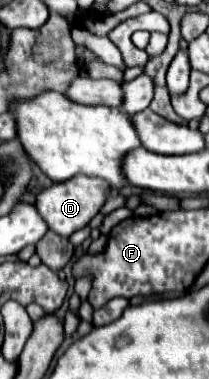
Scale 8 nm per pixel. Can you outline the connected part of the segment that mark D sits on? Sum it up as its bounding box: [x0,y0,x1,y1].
[35,177,109,237]

